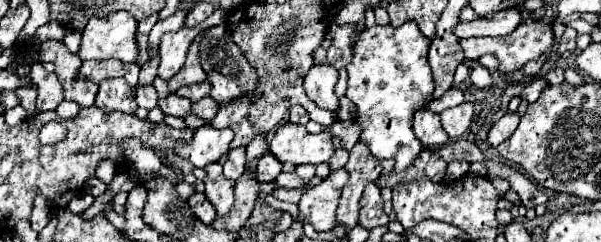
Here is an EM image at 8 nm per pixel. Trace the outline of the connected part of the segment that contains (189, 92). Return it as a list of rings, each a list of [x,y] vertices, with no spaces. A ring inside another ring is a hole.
[[[208,82],[190,84],[190,86],[184,86],[184,88],[178,88],[176,94],[178,94],[178,96],[186,96],[186,98],[190,98],[192,102],[198,102],[198,100],[202,100],[204,96],[210,94],[210,84],[208,84]]]

